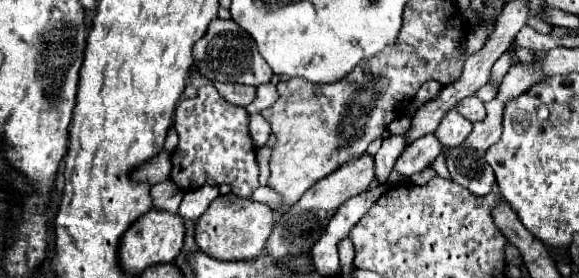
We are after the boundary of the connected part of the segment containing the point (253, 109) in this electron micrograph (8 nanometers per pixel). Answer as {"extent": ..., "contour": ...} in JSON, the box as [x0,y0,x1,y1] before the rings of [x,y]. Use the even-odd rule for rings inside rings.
{"extent":[246,84,278,114],"contour":[[[262,84],[256,88],[256,98],[246,110],[248,110],[248,114],[256,114],[256,112],[262,112],[264,108],[270,108],[276,100],[278,100],[276,86],[274,84]]]}

